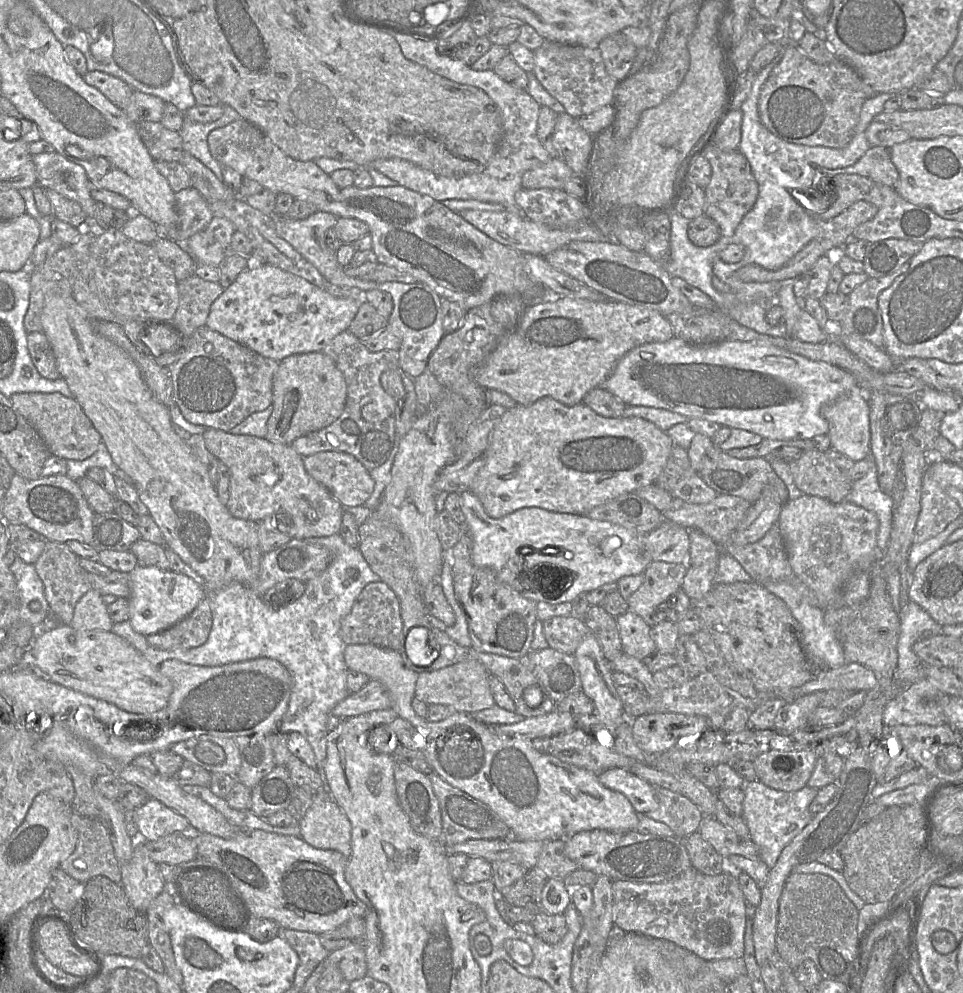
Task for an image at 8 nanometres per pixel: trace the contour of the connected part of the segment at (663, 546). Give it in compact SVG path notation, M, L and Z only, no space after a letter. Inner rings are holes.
M663 521L644 536L644 547L651 561L686 563L689 555L689 530L672 521Z

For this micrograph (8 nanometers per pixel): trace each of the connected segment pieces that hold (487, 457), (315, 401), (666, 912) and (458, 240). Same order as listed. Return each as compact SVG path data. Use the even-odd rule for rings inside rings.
M543 397L536 402L523 406L516 405L508 408L499 422L493 428L484 452L484 464L476 475L470 491L472 491L482 503L486 514L491 518L502 518L516 510L526 507L539 507L557 513L568 513L586 515L594 507L628 492L636 492L639 488L654 484L664 469L674 443L666 432L660 430L656 425L643 418L620 417L605 418L583 403L574 406L566 406L551 397Z
M322 351L284 358L279 362L273 378L273 409L267 421L265 438L274 443L290 445L300 436L330 425L343 412L346 396L342 372L333 359Z
M738 854L725 861L728 868L715 876L705 875L692 866L677 878L661 883L613 881L614 924L625 932L671 941L705 961L742 958L747 903L736 872L747 873L762 889L770 868L760 858Z
M244 119L212 130L208 135L211 155L223 166L231 167L243 177L257 181L263 188L280 193L288 193L296 200L304 200L316 206L318 211L328 212L337 218L354 218L365 222L372 238L372 258L386 266L412 275L417 282L427 285L442 299L457 303L466 311L489 303L501 295L518 295L528 303L551 296L542 285L534 282L525 271L522 252L504 246L489 238L476 227L466 222L457 212L453 212L433 198L405 188L370 187L360 189L355 186L338 187L330 175L321 170L314 161L298 161L286 155L258 127Z

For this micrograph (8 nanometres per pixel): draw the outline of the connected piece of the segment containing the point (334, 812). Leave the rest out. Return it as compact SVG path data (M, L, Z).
M326 789L314 793L313 803L298 826L301 838L309 845L323 850L336 850L350 857L351 824Z

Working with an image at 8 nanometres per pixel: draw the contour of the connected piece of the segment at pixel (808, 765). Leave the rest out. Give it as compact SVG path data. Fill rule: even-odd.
M813 749L770 750L753 761L757 779L764 785L786 792L807 786L815 762L821 755Z

